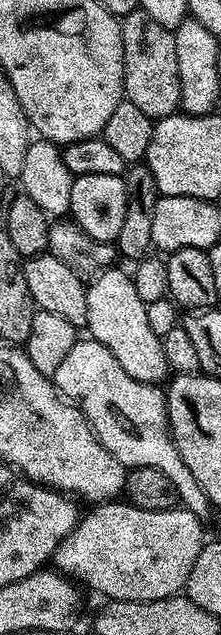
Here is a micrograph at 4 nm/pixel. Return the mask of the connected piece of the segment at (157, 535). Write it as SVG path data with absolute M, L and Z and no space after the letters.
M111 500L83 513L70 534L55 547L52 562L65 577L75 583L83 582L103 594L103 599L115 602L155 602L175 597L185 587L186 576L204 545L203 523L191 510L175 508L146 511L126 500Z

